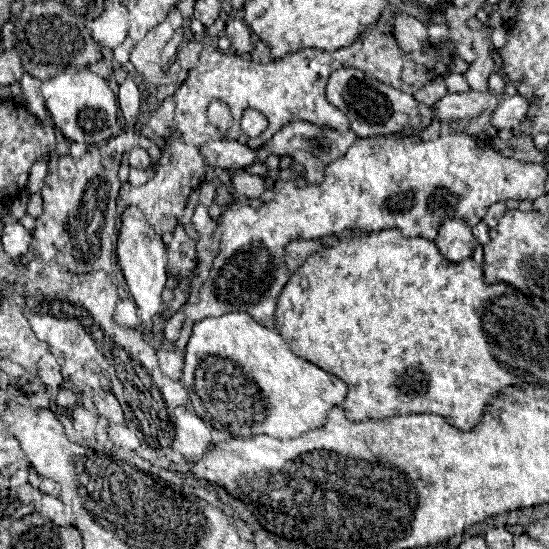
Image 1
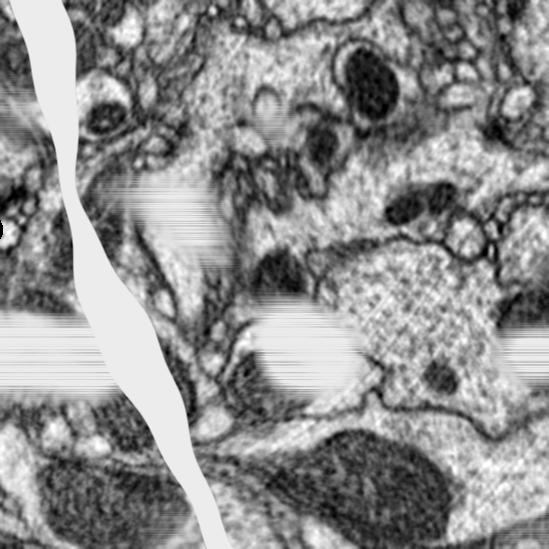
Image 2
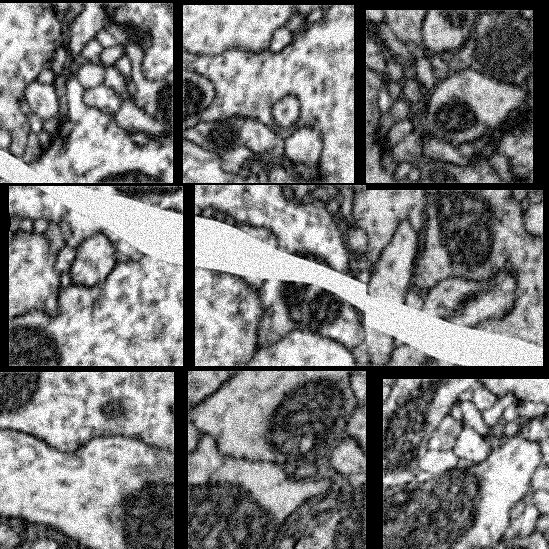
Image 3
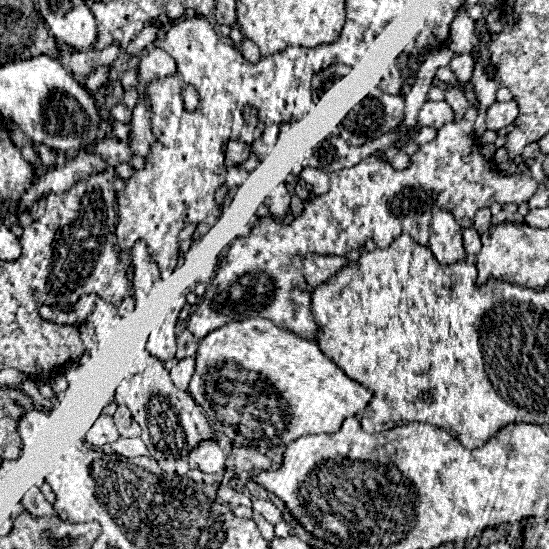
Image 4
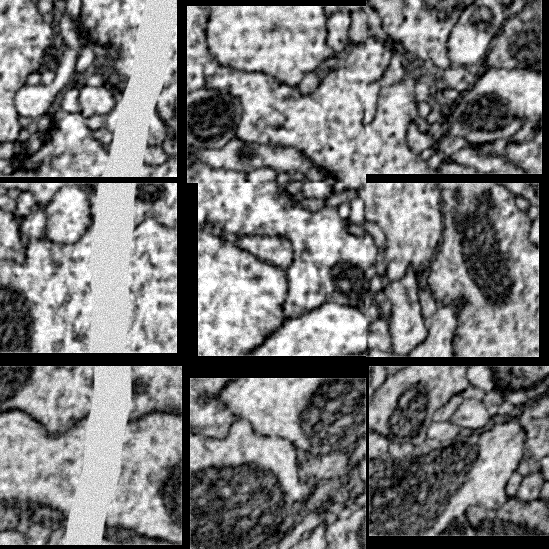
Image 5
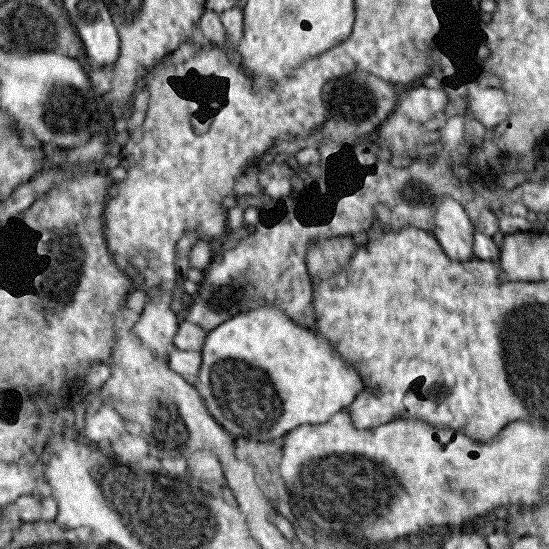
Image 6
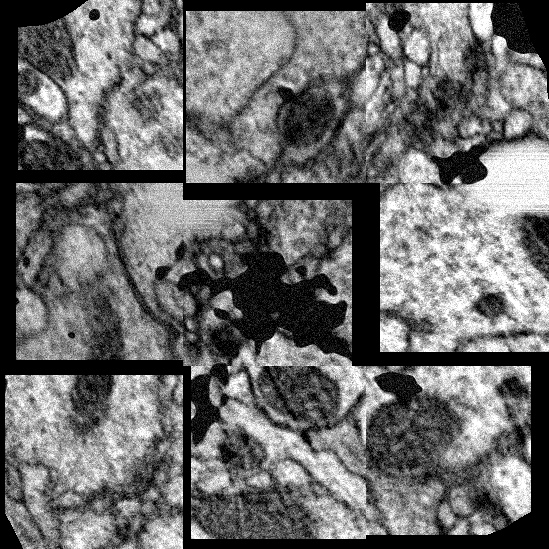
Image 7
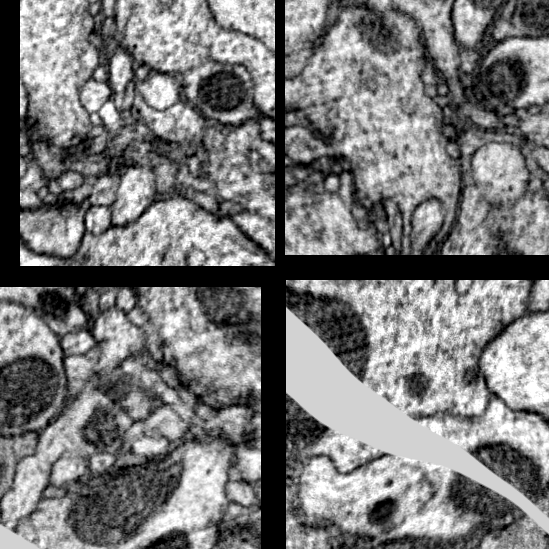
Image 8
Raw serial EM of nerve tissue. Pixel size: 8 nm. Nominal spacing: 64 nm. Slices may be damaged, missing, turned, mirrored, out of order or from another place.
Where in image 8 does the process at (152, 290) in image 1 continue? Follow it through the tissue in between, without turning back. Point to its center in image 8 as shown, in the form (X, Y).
(117, 343)

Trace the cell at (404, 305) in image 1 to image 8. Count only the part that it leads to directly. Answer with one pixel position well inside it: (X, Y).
(395, 341)

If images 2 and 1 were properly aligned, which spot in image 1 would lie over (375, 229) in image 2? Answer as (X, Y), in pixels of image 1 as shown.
(372, 216)

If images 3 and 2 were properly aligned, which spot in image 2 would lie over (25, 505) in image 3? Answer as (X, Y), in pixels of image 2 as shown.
(547, 502)

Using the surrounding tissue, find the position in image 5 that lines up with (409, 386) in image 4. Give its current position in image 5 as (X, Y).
(164, 372)

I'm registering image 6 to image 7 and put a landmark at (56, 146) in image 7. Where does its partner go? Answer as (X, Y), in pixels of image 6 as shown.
(85, 99)

